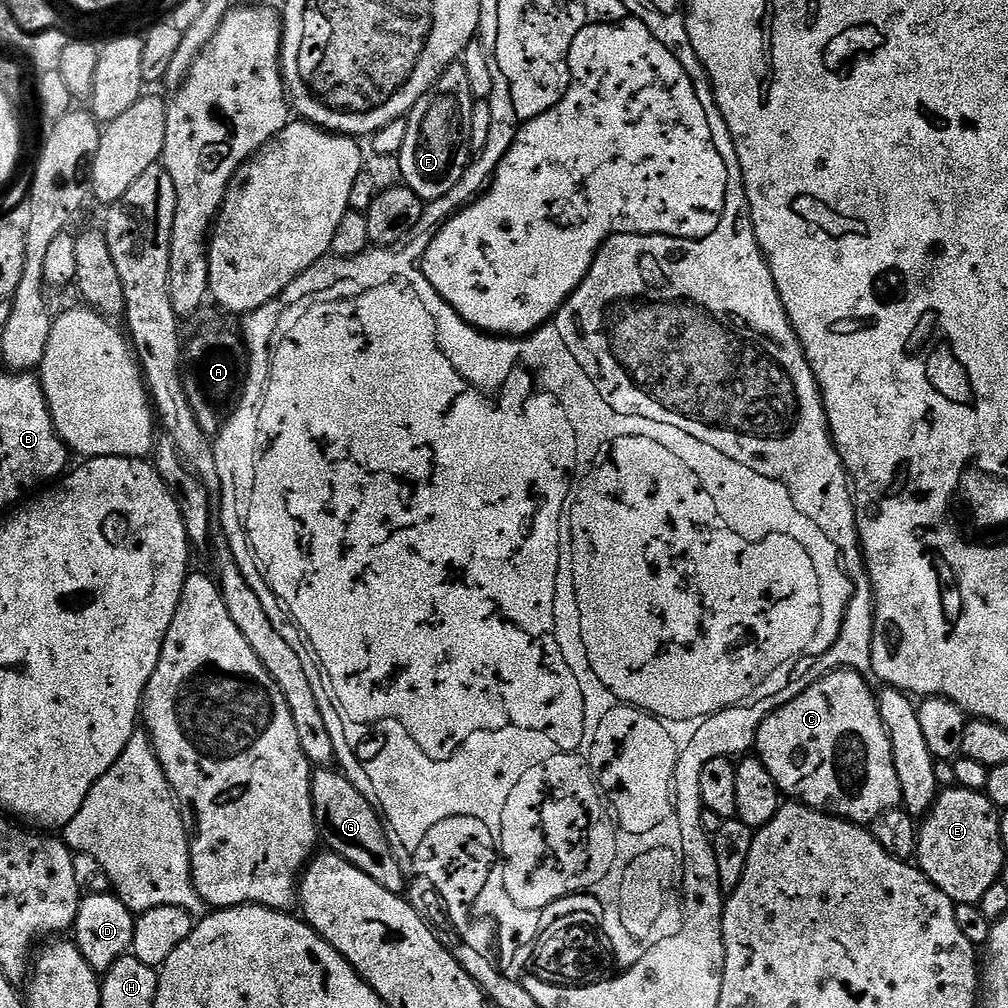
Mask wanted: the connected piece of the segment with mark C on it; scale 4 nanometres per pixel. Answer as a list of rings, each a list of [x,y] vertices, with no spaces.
[[[838,668],[814,682],[798,698],[786,702],[762,722],[756,732],[755,755],[763,761],[766,770],[785,797],[810,806],[819,812],[829,812],[861,826],[871,825],[878,814],[901,807],[898,770],[892,753],[892,743],[882,722],[877,693],[867,684],[865,673],[850,668]]]

